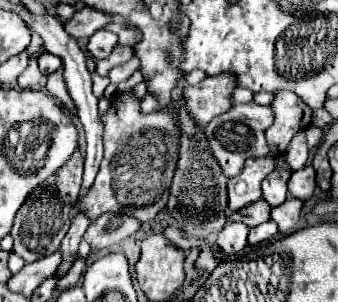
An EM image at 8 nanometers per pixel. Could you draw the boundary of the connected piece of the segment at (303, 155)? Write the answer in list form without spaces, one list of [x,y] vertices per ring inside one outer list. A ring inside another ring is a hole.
[[[299,132],[297,138],[293,138],[293,142],[289,144],[289,148],[283,154],[283,158],[285,158],[285,162],[289,164],[291,170],[299,170],[299,168],[305,166],[307,158],[309,158],[309,148],[307,148],[303,132]]]

